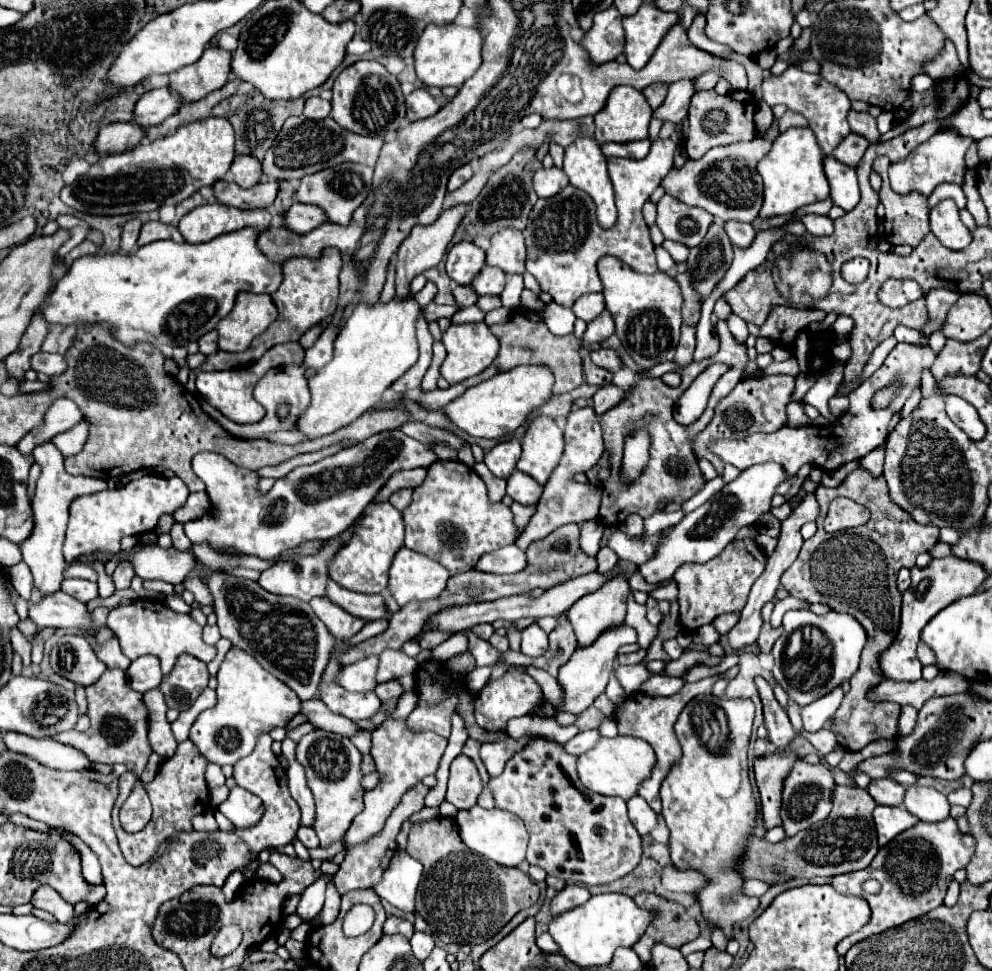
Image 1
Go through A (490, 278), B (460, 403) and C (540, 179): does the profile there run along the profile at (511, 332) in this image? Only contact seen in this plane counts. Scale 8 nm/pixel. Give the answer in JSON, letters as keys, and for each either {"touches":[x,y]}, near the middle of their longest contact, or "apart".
{"A":"apart","B":{"touches":[537,364]},"C":"apart"}

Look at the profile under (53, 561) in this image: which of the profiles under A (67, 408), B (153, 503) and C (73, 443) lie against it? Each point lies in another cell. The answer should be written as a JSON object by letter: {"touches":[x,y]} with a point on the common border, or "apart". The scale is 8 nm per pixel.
{"A":{"touches":[38,445]},"B":{"touches":[68,517]},"C":{"touches":[58,448]}}

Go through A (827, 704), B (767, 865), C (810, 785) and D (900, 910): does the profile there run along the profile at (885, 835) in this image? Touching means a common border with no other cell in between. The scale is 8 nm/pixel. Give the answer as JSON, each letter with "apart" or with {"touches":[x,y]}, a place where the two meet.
{"A":"apart","B":{"touches":[875,826]},"C":"apart","D":{"touches":[900,833]}}

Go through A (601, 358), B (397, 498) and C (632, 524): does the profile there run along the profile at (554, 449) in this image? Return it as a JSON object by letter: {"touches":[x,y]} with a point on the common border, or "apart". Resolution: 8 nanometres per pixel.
{"A":"apart","B":"apart","C":"apart"}

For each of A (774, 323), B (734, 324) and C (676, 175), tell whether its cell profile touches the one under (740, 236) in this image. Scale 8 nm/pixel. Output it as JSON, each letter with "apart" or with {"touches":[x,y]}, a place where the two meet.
{"A":"apart","B":"apart","C":{"touches":[737,220]}}

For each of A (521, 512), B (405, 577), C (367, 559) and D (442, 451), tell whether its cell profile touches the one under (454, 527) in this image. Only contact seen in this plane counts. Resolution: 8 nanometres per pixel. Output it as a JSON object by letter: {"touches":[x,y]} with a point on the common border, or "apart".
{"A":{"touches":[514,517]},"B":{"touches":[430,558]},"C":{"touches":[403,527]},"D":{"touches":[447,460]}}

